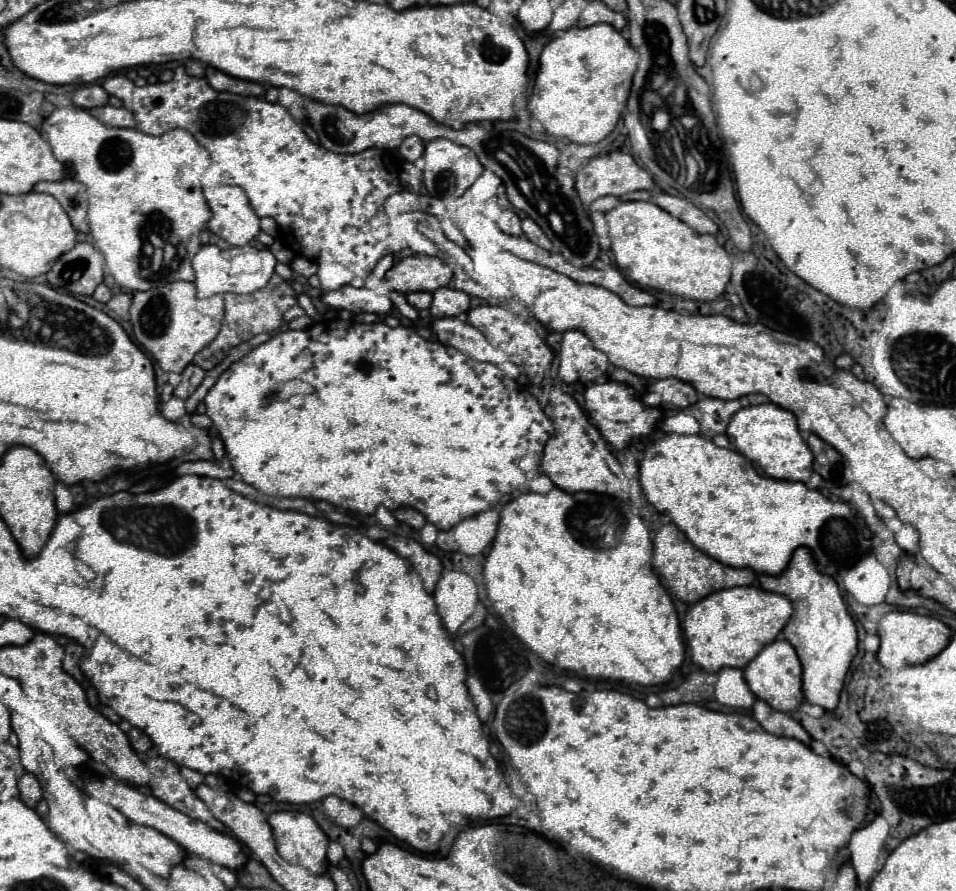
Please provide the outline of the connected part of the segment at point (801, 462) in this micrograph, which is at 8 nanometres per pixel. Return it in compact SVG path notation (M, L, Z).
M759 404L741 408L727 426L727 436L737 446L737 450L749 458L751 462L759 464L767 476L775 480L789 480L789 482L807 482L813 472L813 454L807 442L803 440L797 420L789 410L783 410L775 404Z

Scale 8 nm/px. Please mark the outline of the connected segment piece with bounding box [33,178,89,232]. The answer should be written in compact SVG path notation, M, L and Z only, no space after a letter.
M63 178L57 182L37 182L33 186L35 192L45 192L57 198L57 202L63 206L67 216L71 218L71 224L79 232L87 232L87 196L85 186L73 178Z

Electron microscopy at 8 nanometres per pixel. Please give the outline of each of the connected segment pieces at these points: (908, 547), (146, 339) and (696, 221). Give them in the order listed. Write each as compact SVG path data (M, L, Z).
M903 524L903 528L895 534L895 540L897 540L897 544L899 544L905 552L915 554L915 552L917 552L917 546L919 546L919 532L917 532L913 526Z
M169 282L163 284L161 288L151 288L145 292L135 292L133 294L133 304L131 304L131 324L133 324L133 338L137 344L141 344L165 372L175 372L181 374L193 360L193 356L203 350L219 332L223 320L223 296L215 294L209 298L199 300L195 296L195 286L193 282Z
M639 190L639 192L629 192L625 194L621 200L647 200L653 202L655 206L663 208L665 212L669 212L671 216L679 218L681 222L685 222L687 226L691 226L695 232L701 234L715 234L717 226L705 216L705 212L701 208L697 208L695 204L691 204L685 198L679 196L671 196L663 190Z

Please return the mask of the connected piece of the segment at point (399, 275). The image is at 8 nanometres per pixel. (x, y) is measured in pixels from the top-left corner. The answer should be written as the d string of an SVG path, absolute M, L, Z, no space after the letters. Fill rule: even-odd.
M409 256L397 262L385 274L385 286L393 292L435 292L449 286L453 280L453 270L447 262L435 256Z

